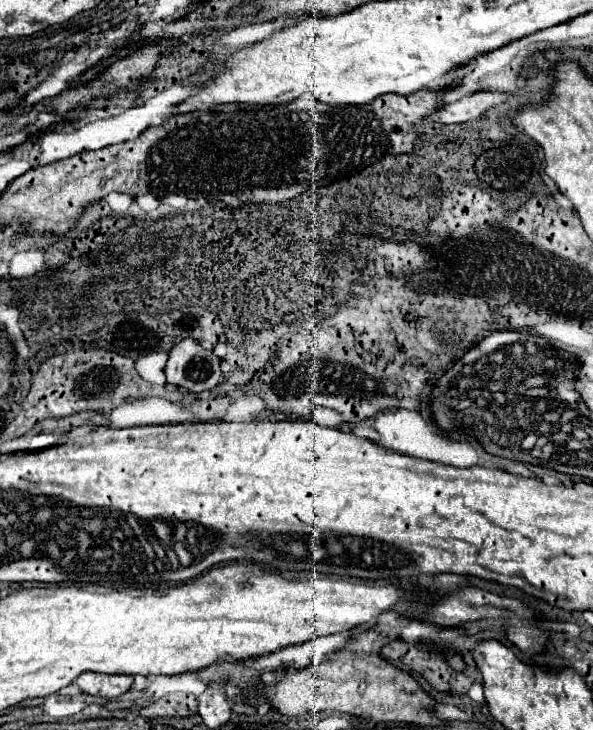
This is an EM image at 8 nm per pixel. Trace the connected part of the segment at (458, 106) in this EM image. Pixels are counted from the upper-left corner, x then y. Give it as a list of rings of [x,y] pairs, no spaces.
[[[479,91],[473,95],[467,95],[455,103],[445,103],[439,107],[433,115],[435,121],[449,125],[449,123],[463,123],[471,119],[479,119],[489,107],[505,101],[509,95],[505,93],[489,93],[489,91]]]

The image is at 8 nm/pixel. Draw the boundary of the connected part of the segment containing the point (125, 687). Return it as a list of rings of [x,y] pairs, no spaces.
[[[83,673],[75,681],[77,687],[89,695],[101,695],[107,699],[117,699],[125,691],[129,691],[133,677],[129,675],[103,675],[103,673]]]

